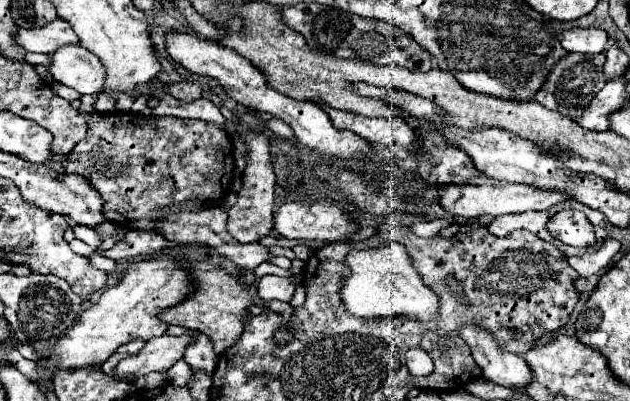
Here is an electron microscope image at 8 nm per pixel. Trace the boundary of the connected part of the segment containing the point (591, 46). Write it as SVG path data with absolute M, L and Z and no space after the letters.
M576 27L566 29L562 33L562 47L566 51L578 51L578 53L602 53L606 49L606 31L600 31L596 27Z

